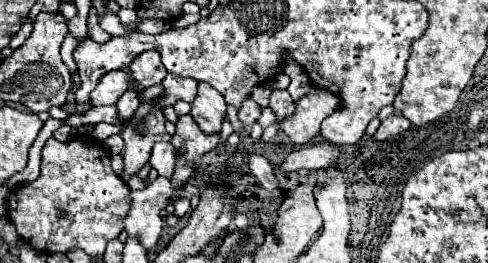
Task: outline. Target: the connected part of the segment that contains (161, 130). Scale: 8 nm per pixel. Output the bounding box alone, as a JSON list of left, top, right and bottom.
[121,84,171,182]

